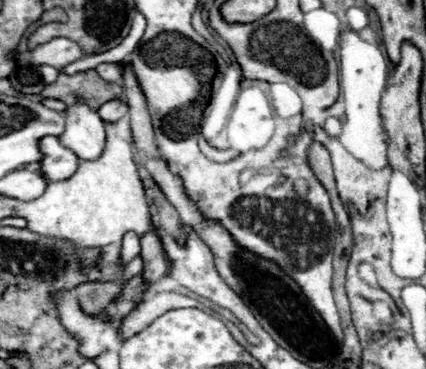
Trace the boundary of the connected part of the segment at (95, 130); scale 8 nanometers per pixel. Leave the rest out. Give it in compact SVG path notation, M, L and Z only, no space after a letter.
M78 103L64 111L68 115L66 131L60 135L60 143L72 147L76 155L84 161L94 161L104 153L106 129L104 121L86 103Z

